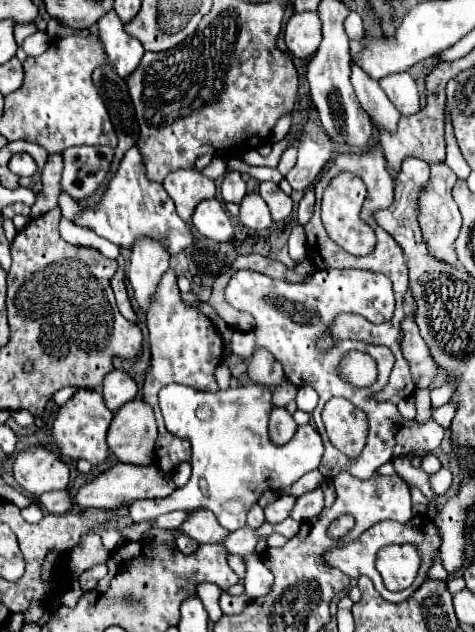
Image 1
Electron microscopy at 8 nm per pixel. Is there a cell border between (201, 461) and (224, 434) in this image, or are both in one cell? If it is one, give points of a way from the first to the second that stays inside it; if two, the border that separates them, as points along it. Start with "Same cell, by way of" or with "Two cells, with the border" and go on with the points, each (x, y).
Same cell, by way of (209, 448)

